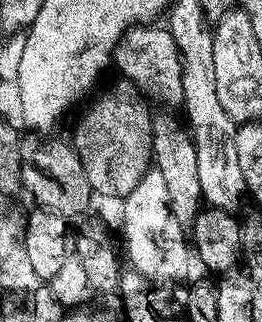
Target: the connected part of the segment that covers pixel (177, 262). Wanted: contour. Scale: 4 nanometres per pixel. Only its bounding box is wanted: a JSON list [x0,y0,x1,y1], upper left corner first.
[123,168,190,288]

